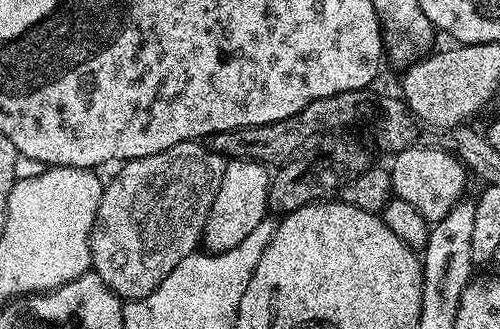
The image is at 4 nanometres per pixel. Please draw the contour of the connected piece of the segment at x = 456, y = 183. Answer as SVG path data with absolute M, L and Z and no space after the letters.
M409 146L396 151L393 166L388 167L389 179L393 181L393 194L407 200L407 204L423 212L428 222L443 220L455 203L462 201L465 194L467 167L456 153L448 154L437 146Z

